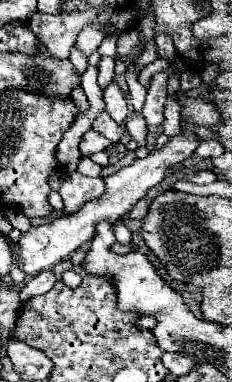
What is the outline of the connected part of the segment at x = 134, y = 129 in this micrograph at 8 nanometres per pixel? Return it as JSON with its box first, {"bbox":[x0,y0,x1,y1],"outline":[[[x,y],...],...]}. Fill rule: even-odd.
{"bbox":[126,114,148,158],"outline":[[[134,114],[134,116],[126,122],[126,130],[130,132],[130,136],[132,136],[134,140],[140,142],[140,148],[138,148],[140,152],[136,152],[136,156],[138,156],[138,158],[144,158],[144,156],[148,154],[148,150],[146,150],[146,130],[148,130],[148,126],[146,126],[144,118],[138,116],[138,114]]]}

